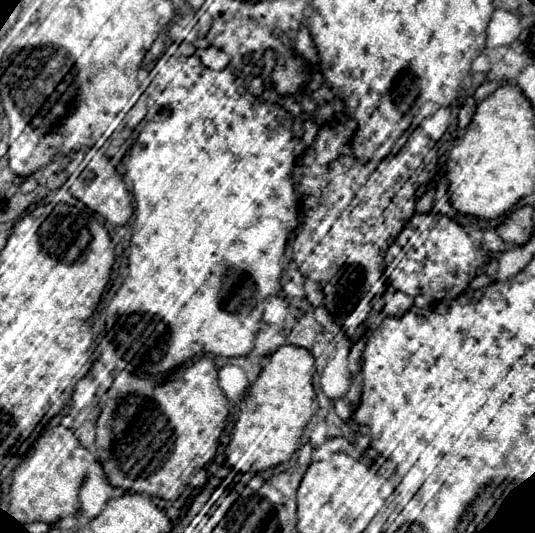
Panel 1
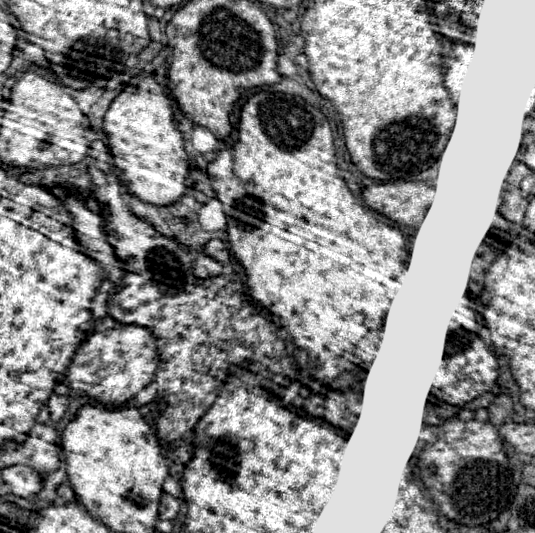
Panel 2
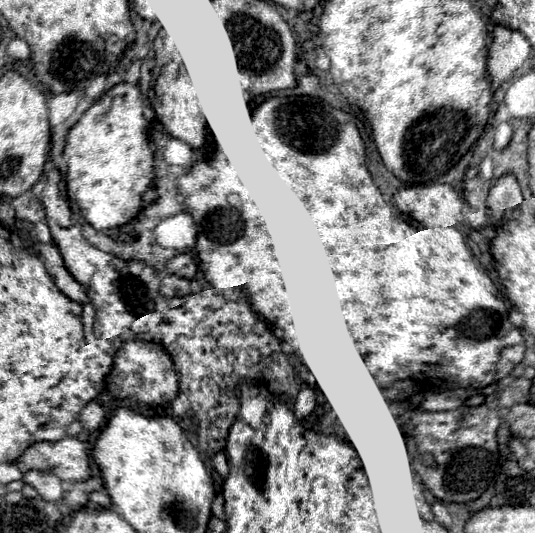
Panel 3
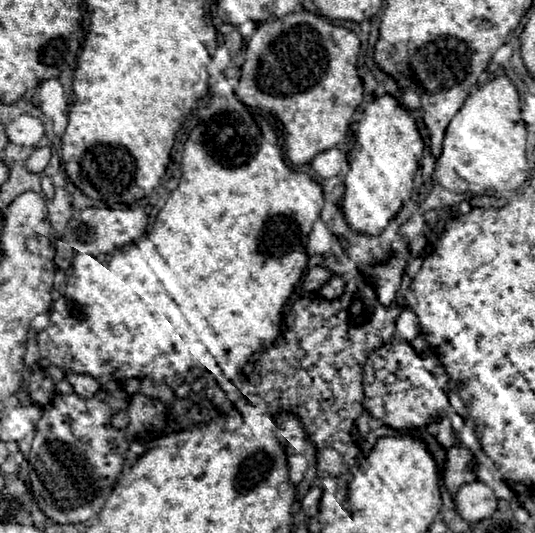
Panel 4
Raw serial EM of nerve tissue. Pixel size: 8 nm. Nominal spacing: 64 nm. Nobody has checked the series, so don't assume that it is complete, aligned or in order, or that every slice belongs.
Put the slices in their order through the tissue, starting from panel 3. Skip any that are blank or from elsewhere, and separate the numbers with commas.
3, 2, 4, 1

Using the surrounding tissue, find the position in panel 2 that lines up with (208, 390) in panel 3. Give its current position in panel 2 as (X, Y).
(185, 375)

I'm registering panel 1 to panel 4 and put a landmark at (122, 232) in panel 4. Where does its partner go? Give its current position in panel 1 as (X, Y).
(115, 202)

